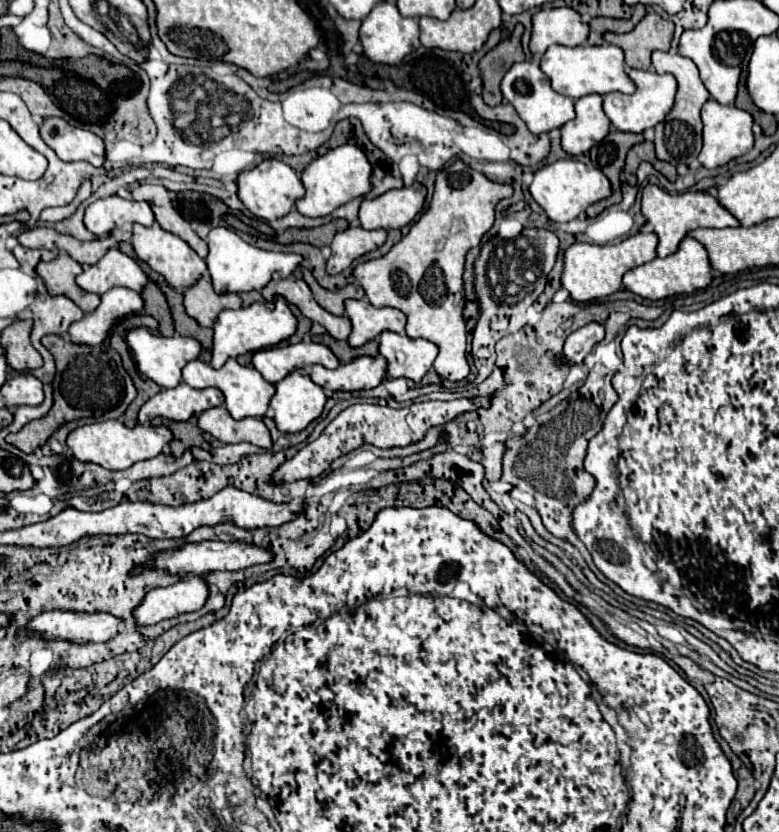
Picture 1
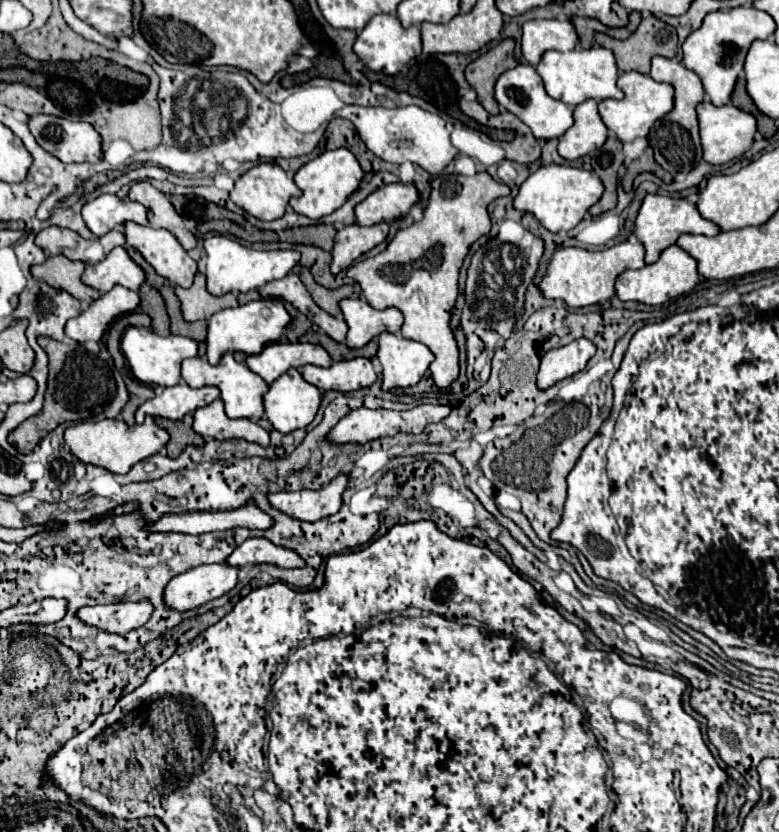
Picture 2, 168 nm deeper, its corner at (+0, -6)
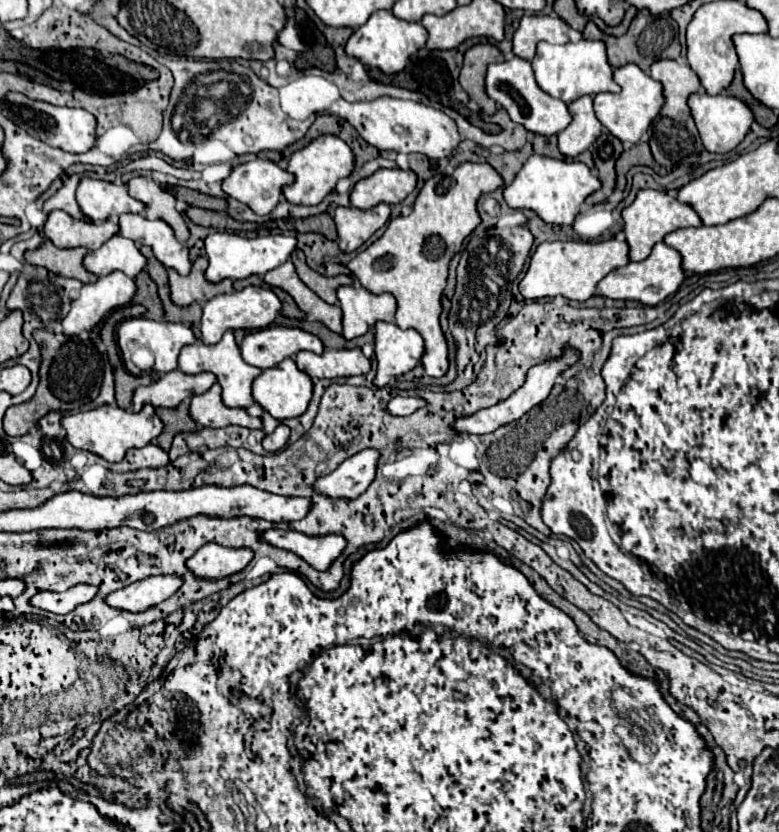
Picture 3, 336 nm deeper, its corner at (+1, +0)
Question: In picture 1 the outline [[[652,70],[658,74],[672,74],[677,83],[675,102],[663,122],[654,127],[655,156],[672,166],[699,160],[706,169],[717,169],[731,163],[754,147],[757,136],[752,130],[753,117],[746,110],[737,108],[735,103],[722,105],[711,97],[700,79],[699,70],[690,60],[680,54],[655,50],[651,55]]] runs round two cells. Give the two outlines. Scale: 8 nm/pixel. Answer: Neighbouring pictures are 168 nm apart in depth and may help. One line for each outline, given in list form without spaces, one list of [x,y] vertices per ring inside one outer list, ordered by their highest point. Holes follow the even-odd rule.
[[[655,50],[651,55],[652,70],[658,74],[672,74],[677,83],[675,102],[663,122],[654,127],[655,156],[658,160],[669,162],[672,166],[686,164],[690,166],[692,160],[698,158],[703,145],[703,122],[701,108],[711,98],[706,86],[700,79],[699,70],[690,60],[680,54],[670,54],[668,51]]]
[[[711,97],[702,105],[701,120],[703,145],[697,160],[706,169],[717,169],[728,162],[732,164],[732,161],[748,153],[754,147],[757,134],[752,130],[753,117],[746,110],[737,108],[735,103],[722,105]]]

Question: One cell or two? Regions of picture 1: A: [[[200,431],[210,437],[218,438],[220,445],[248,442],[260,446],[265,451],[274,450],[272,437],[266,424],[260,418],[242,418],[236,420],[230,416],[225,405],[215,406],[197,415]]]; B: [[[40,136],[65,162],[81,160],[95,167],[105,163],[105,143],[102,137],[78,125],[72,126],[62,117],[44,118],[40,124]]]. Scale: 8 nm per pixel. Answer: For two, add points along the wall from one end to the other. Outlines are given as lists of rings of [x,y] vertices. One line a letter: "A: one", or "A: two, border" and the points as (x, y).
A: one
B: one

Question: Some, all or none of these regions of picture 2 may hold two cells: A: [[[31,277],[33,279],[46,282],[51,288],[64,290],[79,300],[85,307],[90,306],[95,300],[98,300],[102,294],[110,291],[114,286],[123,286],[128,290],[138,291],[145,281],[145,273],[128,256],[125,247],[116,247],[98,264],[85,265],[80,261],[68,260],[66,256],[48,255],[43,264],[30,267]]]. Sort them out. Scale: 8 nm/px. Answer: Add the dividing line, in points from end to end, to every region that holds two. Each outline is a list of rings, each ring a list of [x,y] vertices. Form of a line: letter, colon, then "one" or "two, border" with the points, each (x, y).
A: two, border (85, 265), (80, 276), (81, 281), (85, 285), (93, 287), (101, 294)

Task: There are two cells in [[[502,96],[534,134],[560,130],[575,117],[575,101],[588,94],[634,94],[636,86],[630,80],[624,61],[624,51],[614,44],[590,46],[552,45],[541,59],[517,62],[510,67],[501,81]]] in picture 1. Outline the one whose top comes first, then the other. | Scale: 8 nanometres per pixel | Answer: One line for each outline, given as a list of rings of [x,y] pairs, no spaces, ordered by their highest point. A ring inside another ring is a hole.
[[[580,44],[580,46],[552,45],[544,56],[538,60],[540,68],[551,82],[552,88],[558,94],[568,96],[572,101],[578,101],[588,94],[610,94],[610,92],[620,92],[622,94],[634,94],[636,86],[630,80],[624,61],[624,51],[614,44],[603,44],[590,46],[590,44]]]
[[[536,60],[513,64],[502,77],[501,91],[503,99],[514,106],[518,116],[534,134],[560,130],[566,122],[575,117],[575,101],[555,92]]]

